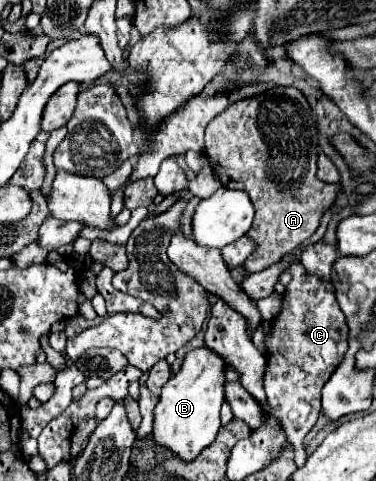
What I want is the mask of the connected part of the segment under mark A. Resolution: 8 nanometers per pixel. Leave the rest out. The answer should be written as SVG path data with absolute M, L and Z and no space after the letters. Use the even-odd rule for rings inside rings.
M277 87L235 101L207 125L205 153L211 159L211 167L219 175L223 187L247 191L255 207L255 221L247 235L255 239L257 249L245 261L245 269L249 273L265 269L267 265L279 261L285 253L293 251L297 245L307 241L317 231L323 213L329 207L333 207L341 183L323 183L317 179L315 175L315 161L319 153L317 147L319 147L319 127L315 113L307 97L295 87Z

